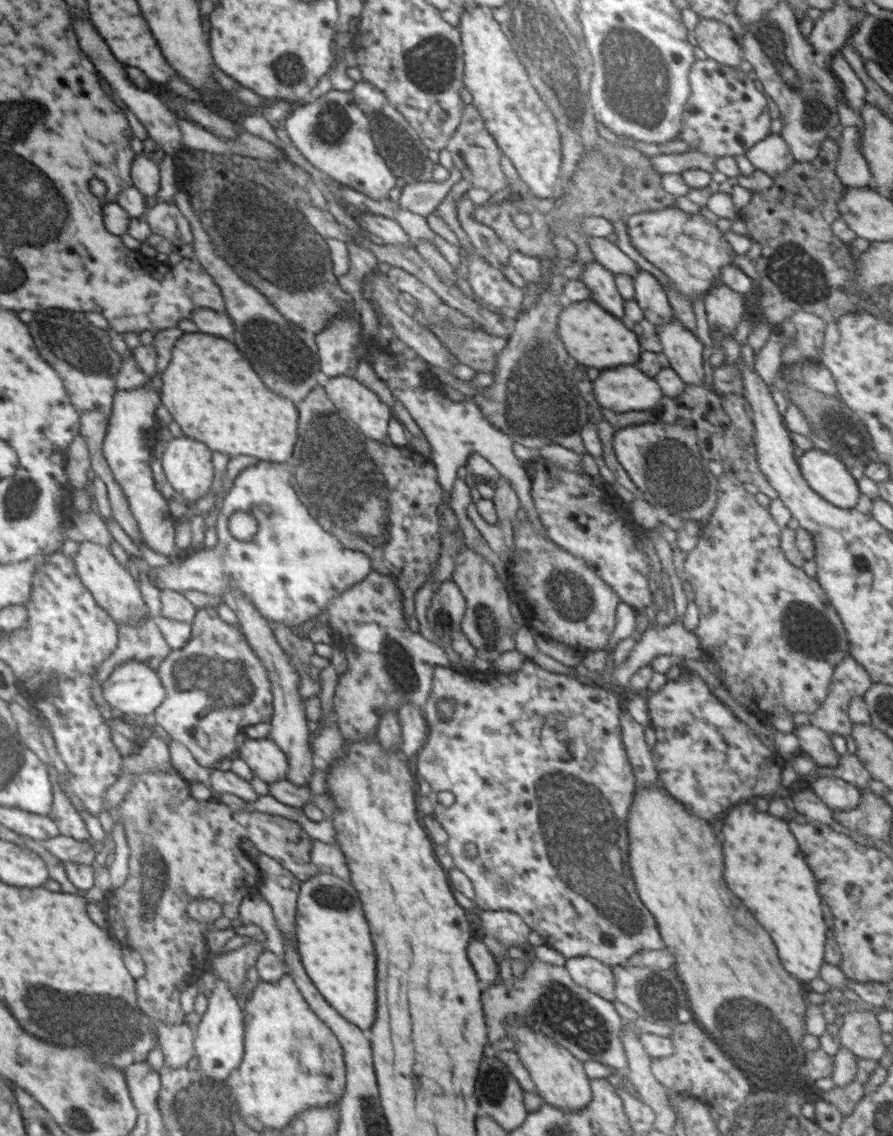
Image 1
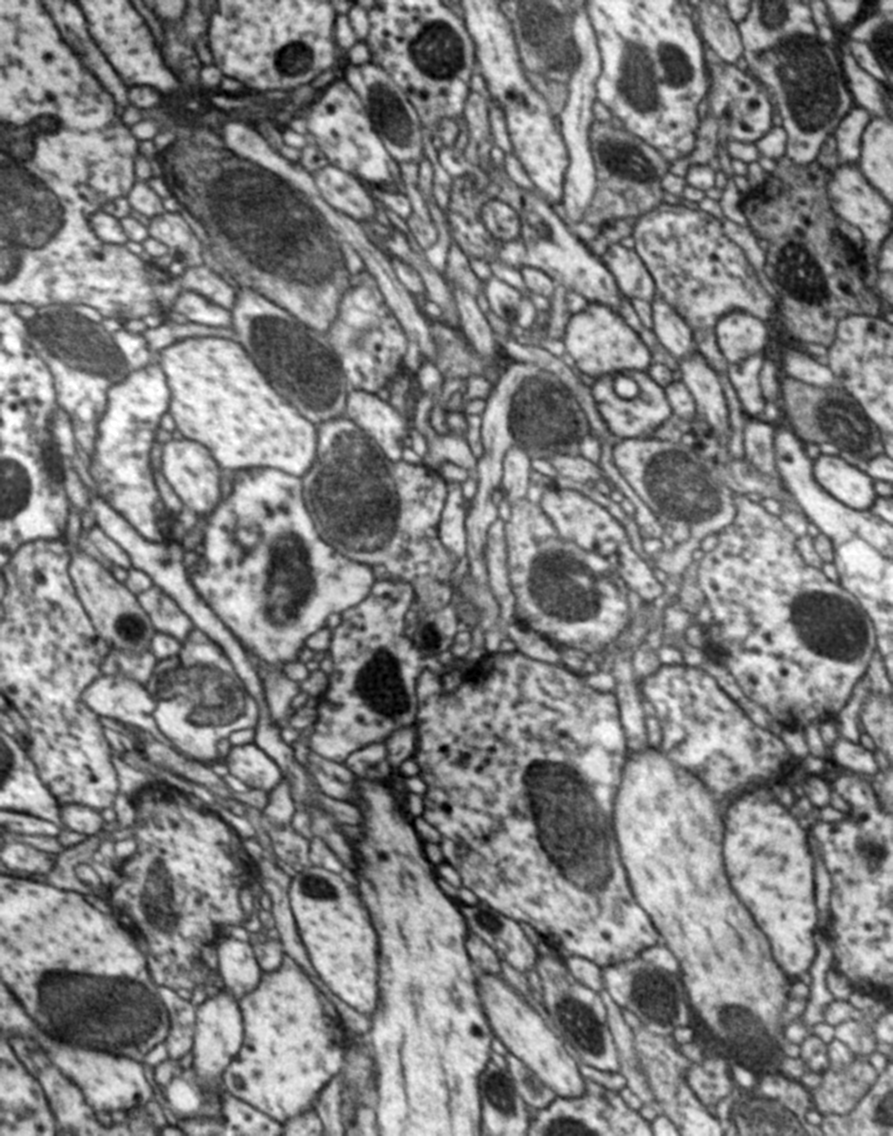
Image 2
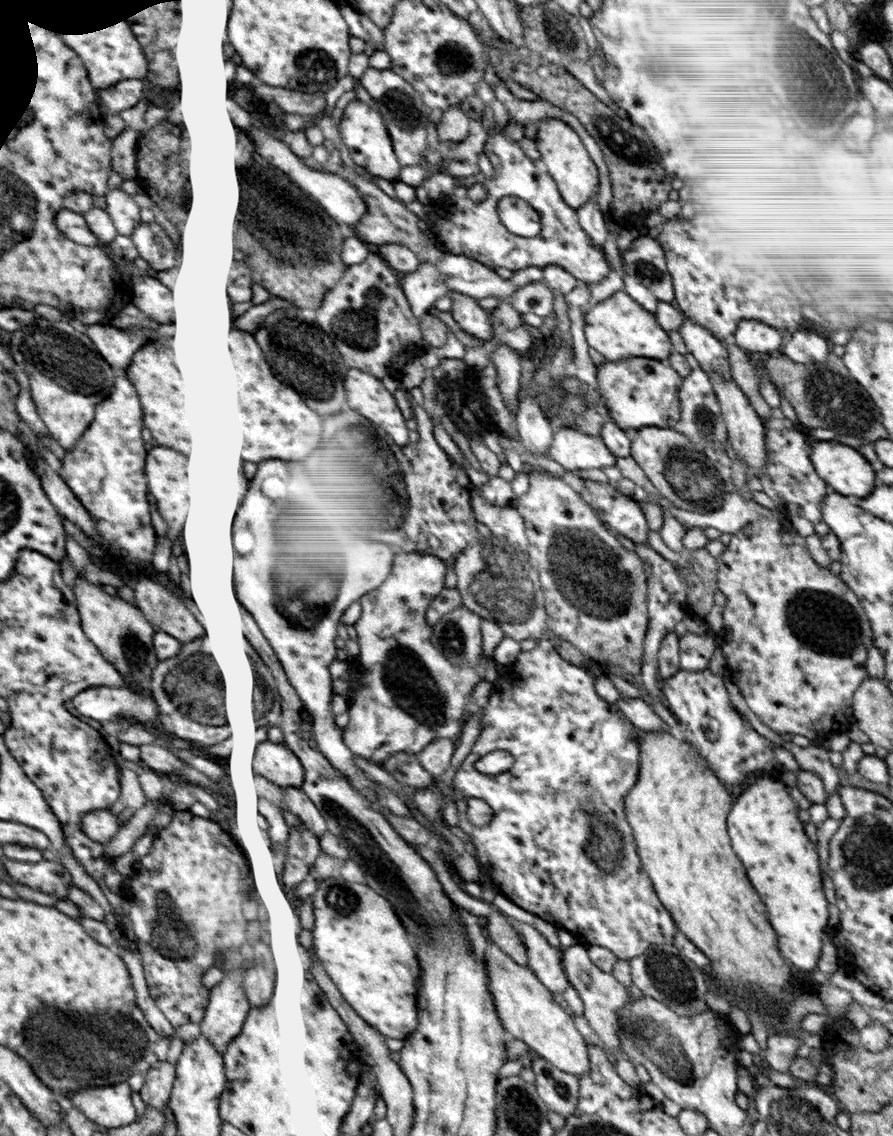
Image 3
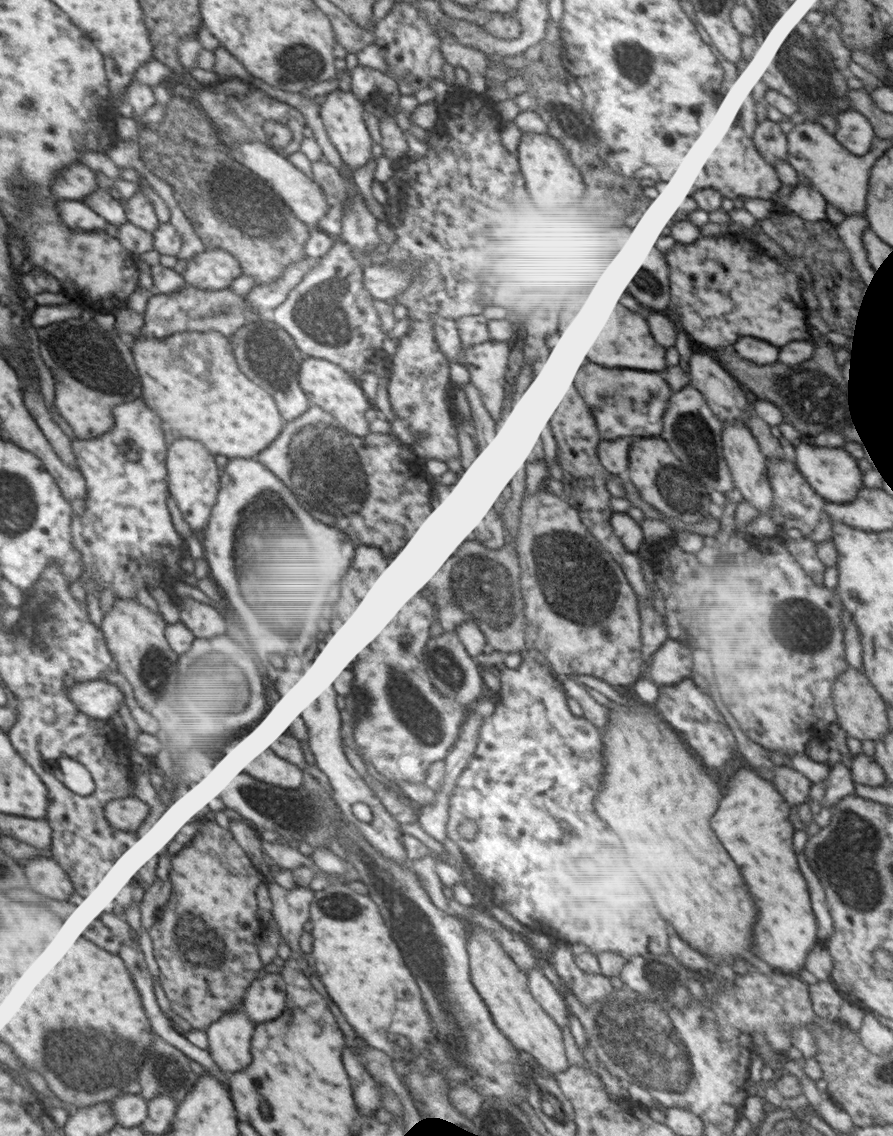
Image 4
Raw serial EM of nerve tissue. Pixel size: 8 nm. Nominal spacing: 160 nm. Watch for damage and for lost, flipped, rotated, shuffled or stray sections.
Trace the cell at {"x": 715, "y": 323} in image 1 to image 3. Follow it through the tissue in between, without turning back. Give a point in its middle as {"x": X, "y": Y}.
{"x": 756, "y": 338}

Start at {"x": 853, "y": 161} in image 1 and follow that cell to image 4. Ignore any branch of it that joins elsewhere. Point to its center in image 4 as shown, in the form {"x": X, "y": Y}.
{"x": 855, "y": 132}

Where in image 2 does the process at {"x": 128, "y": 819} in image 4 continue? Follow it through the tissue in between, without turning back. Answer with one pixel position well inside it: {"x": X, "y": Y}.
{"x": 77, "y": 818}

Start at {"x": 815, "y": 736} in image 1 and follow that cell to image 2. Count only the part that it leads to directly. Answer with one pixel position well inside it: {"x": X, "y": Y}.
{"x": 848, "y": 754}

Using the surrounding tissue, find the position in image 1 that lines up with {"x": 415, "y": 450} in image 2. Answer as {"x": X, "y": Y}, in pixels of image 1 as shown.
{"x": 399, "y": 432}

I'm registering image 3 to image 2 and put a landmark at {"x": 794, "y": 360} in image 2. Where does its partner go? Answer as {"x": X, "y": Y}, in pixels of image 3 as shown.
{"x": 802, "y": 353}

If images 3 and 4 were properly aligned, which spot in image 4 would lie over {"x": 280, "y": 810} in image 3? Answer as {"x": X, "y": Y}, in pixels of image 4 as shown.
{"x": 279, "y": 816}

